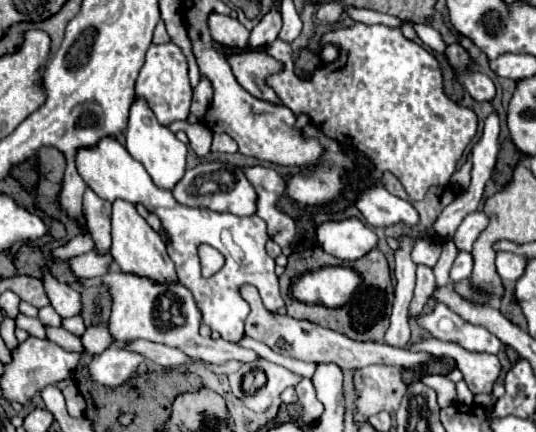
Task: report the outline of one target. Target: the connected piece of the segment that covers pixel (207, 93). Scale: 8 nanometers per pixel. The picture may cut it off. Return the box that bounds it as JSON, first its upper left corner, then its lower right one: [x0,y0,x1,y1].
[189,76,213,124]

